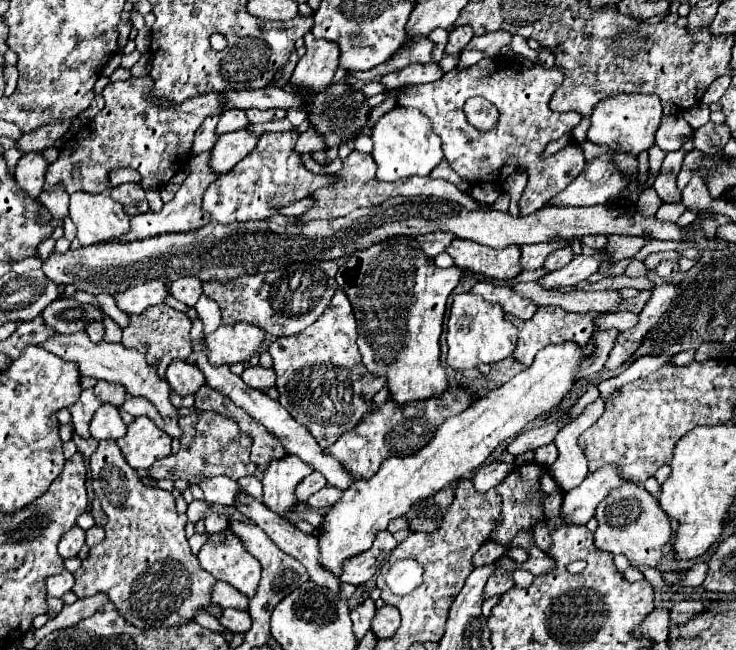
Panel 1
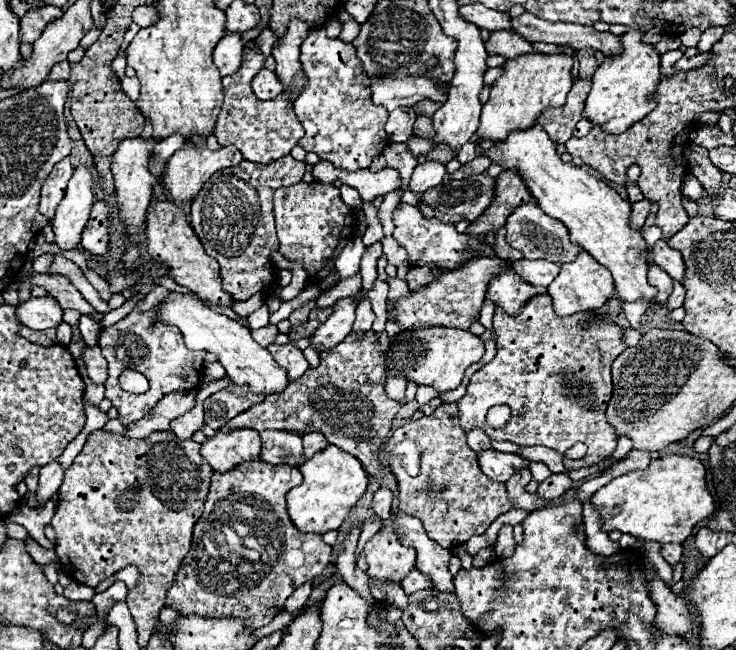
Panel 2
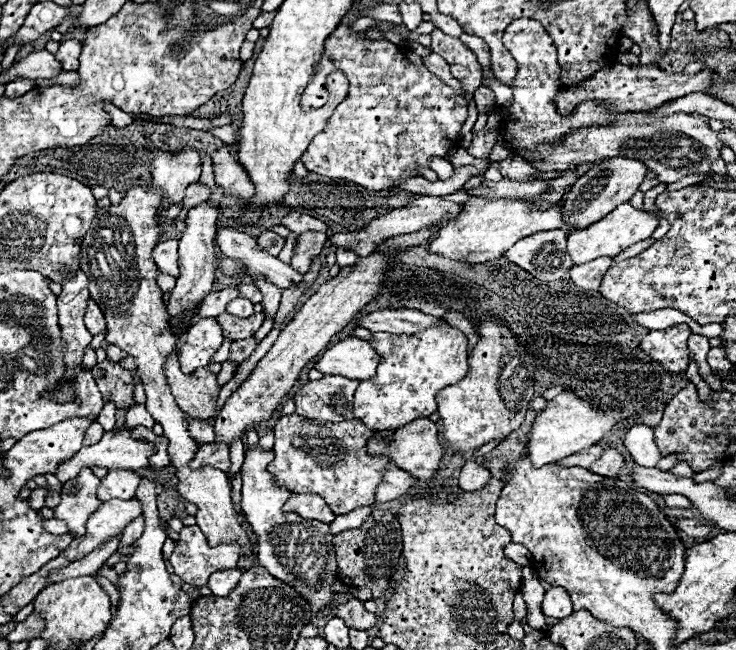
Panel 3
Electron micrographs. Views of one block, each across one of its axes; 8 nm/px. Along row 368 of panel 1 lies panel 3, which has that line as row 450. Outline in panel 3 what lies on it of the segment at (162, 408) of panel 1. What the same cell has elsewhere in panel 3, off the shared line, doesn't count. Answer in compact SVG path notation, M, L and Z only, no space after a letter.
M116 410L116 426L110 432L104 432L104 436L100 438L98 444L92 446L84 446L80 452L76 452L70 460L62 462L58 468L58 478L60 482L66 482L74 476L78 476L80 468L90 468L90 466L104 466L104 468L130 468L130 470L138 470L138 468L148 468L150 466L150 456L154 454L154 446L146 440L136 440L132 438L132 430L120 430L120 426L126 422L126 410Z

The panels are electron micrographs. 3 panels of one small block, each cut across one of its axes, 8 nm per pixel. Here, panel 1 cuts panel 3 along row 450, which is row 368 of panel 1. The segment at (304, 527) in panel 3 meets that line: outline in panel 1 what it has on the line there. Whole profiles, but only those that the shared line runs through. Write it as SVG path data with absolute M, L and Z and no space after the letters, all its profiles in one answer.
M250 366L242 372L242 380L250 386L250 388L268 388L268 386L274 386L274 380L276 380L276 374L272 368L262 368L262 366Z

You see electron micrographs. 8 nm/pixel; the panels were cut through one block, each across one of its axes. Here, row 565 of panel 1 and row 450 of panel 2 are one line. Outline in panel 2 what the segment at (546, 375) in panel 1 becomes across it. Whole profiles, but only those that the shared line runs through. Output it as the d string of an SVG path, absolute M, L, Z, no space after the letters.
M334 444L322 452L316 452L304 466L300 466L300 472L304 476L304 482L286 494L290 520L300 532L324 534L328 530L338 530L368 486L368 472L360 460L348 452L342 452Z

